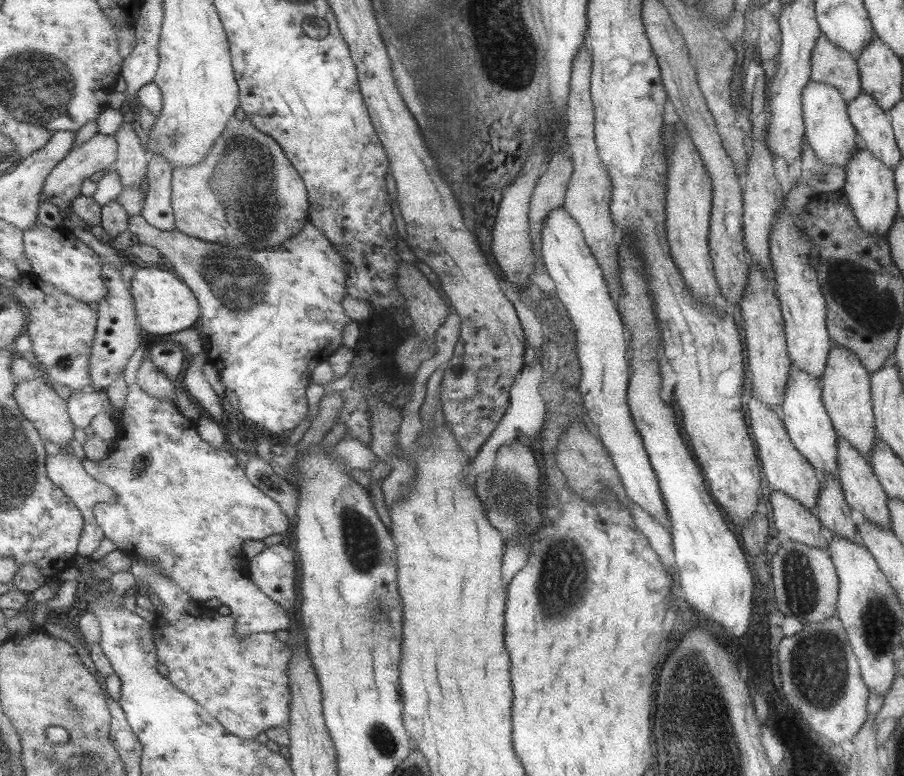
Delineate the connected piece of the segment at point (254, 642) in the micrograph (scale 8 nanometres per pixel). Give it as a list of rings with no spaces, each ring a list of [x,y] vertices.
[[[136,557],[132,571],[164,602],[162,609],[157,610],[159,617],[154,625],[160,662],[170,668],[170,680],[180,690],[194,696],[194,700],[198,700],[202,706],[206,706],[229,732],[236,733],[244,739],[256,739],[262,732],[266,733],[272,728],[286,727],[290,730],[294,698],[290,667],[292,657],[296,653],[292,642],[282,642],[274,632],[254,632],[246,638],[236,636],[236,616],[220,614],[217,609],[206,607],[203,601],[196,600],[170,575],[166,575],[160,563],[156,563],[150,557]]]

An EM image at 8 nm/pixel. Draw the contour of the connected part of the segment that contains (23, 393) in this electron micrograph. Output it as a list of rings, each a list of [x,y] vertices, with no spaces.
[[[40,378],[18,382],[16,399],[45,440],[64,449],[71,448],[77,426],[70,414],[69,400],[64,400],[52,386]]]

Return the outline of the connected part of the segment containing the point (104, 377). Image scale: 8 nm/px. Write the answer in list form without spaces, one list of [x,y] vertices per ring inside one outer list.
[[[105,257],[102,258],[102,263],[104,263],[104,279],[110,287],[110,294],[99,303],[98,334],[94,340],[96,346],[94,346],[94,354],[90,362],[94,390],[100,393],[110,392],[110,387],[120,377],[120,371],[127,373],[128,365],[136,354],[136,350],[140,349],[142,336],[144,336],[143,328],[138,326],[137,304],[124,282],[122,268],[116,268],[114,262],[110,262]]]

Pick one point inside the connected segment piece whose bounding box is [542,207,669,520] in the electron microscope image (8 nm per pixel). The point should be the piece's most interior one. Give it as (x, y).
(602, 345)

